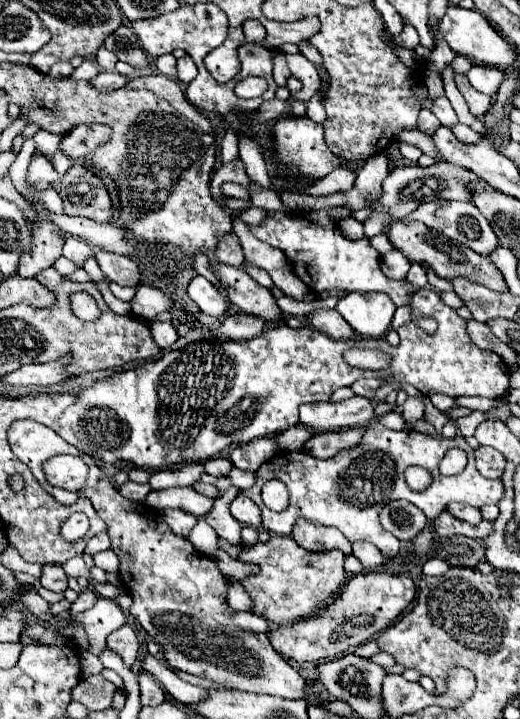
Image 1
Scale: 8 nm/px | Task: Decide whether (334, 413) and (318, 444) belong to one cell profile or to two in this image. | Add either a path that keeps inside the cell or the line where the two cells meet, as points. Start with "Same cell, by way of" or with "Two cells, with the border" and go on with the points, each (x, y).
Two cells, with the border (315, 433), (321, 434), (322, 432), (327, 431), (338, 431), (341, 429), (363, 427)

